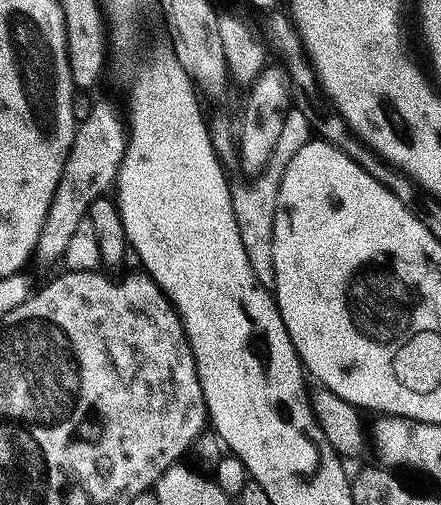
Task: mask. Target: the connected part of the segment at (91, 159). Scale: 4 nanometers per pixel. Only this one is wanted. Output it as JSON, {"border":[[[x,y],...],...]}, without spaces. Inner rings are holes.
{"border":[[[95,101],[92,117],[78,123],[72,152],[64,164],[64,176],[60,176],[52,208],[48,208],[44,232],[40,232],[36,251],[39,259],[42,257],[46,262],[65,259],[68,243],[76,237],[76,228],[89,219],[91,204],[117,187],[118,173],[126,155],[127,137],[128,122],[123,111],[121,114],[110,102]]]}

